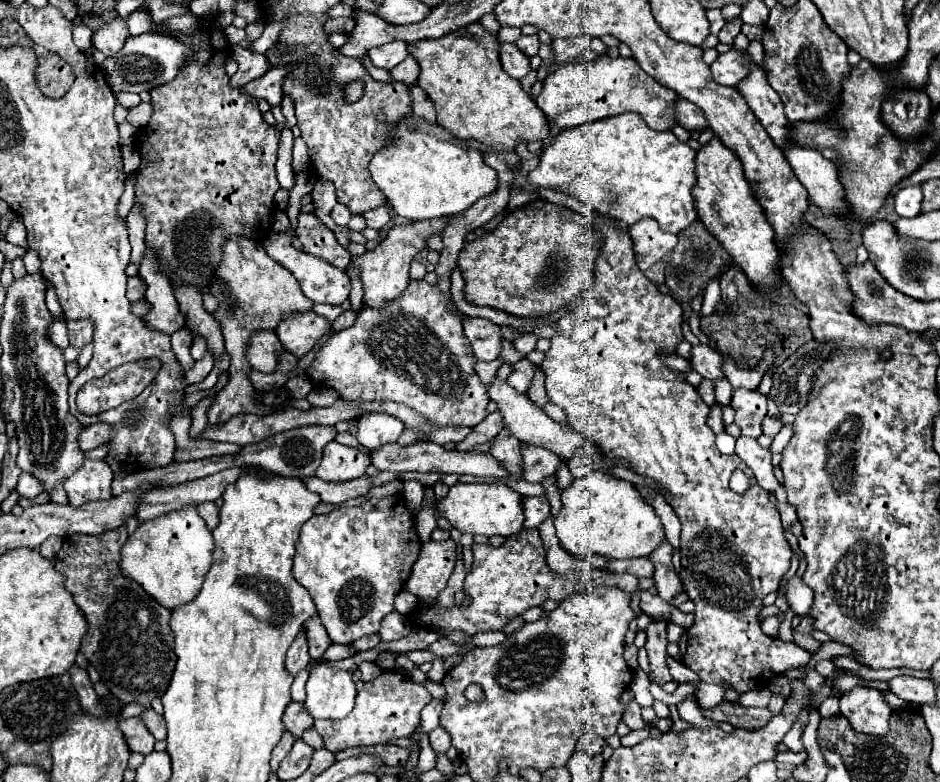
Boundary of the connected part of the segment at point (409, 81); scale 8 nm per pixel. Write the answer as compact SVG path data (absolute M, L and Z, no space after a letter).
M406 57L406 61L402 61L400 65L396 65L392 71L390 71L390 77L392 81L398 81L398 83L404 83L404 85L414 85L416 79L418 79L418 63L414 57Z

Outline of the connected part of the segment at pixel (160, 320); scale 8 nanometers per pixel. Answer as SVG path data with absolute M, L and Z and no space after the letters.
M148 247L144 251L144 261L140 265L140 277L148 283L146 289L146 301L152 305L152 309L142 317L148 327L162 333L174 333L184 327L184 315L178 309L178 303L172 293L172 285L164 271L160 269L160 263L156 263L154 251Z

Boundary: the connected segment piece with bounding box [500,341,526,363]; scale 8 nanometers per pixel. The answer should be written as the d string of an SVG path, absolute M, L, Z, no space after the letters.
M504 341L504 343L502 343L502 355L500 355L500 357L502 357L506 363L516 363L516 361L524 359L526 355L518 353L510 341Z

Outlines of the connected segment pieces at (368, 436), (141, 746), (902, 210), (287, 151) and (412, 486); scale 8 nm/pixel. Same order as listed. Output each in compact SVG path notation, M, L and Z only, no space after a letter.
M372 413L354 419L356 437L366 449L378 449L380 445L392 443L404 431L404 423L386 413Z
M130 717L120 721L120 731L126 739L126 745L132 753L140 753L140 755L148 755L154 751L154 737L152 733L148 733L148 729L144 727L144 723L140 721L140 717Z
M918 185L904 187L896 193L896 213L900 217L916 217L920 213L922 203L922 189Z
M288 127L282 129L280 133L280 151L278 151L278 163L276 163L276 171L278 171L278 181L282 189L292 189L294 185L294 169L292 169L292 143L294 143L294 135Z
M404 481L404 499L406 499L408 509L412 509L412 513L416 515L424 499L424 487L418 481Z

